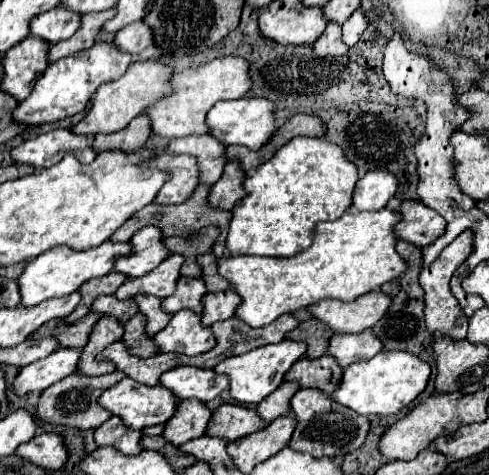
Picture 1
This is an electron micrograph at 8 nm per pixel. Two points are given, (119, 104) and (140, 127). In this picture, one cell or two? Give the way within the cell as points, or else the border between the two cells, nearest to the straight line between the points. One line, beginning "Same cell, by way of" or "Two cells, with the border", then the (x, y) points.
Two cells, with the border (93, 136), (100, 133), (108, 134), (120, 131), (120, 129), (127, 127), (128, 123), (132, 122), (132, 119), (135, 119), (144, 112)

